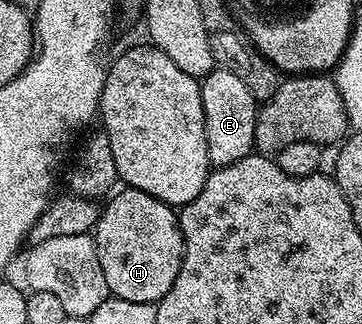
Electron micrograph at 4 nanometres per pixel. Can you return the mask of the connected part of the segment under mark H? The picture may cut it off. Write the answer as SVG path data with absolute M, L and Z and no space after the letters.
M130 189L112 194L106 203L95 222L93 238L108 292L125 301L158 303L173 289L183 260L183 234L176 208L149 193Z

